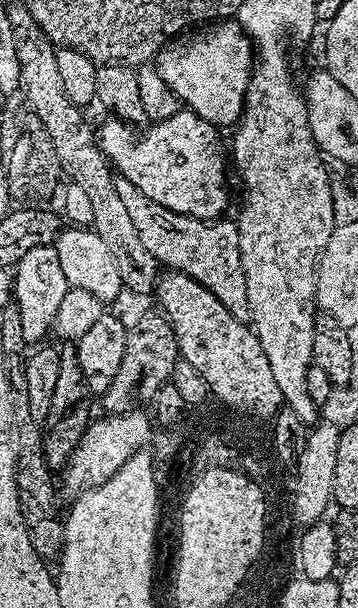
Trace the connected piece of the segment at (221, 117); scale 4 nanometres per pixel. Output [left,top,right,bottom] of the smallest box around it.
[159,21,253,124]

